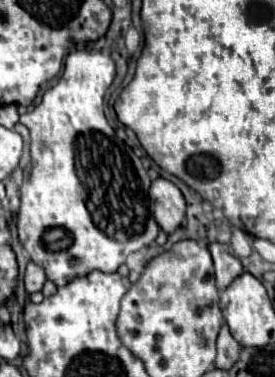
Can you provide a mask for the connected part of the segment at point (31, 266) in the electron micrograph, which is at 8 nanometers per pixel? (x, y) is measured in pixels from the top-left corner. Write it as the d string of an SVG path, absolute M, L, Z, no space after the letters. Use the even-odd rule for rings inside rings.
M27 263L27 271L25 271L25 277L23 277L23 283L25 283L25 291L27 293L35 293L35 291L41 291L43 289L43 283L47 281L45 277L45 271L35 265L35 263Z

